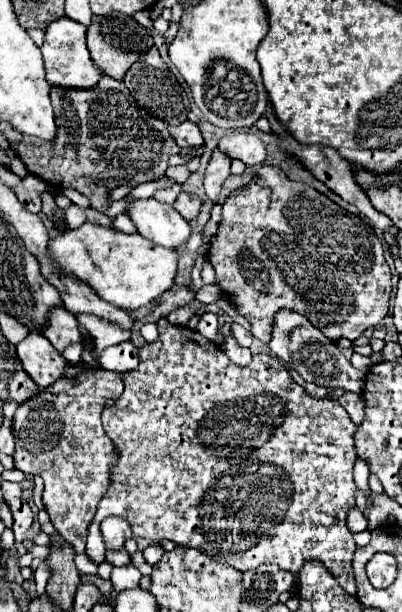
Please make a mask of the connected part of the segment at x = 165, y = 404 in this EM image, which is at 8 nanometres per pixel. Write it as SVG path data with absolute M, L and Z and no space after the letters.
M166 318L158 320L158 330L160 330L158 340L152 344L144 344L140 348L138 368L124 374L124 386L126 386L124 394L116 400L112 408L106 408L102 412L104 430L112 438L120 454L120 460L112 468L112 486L102 498L100 510L96 512L94 520L89 525L86 555L97 564L105 560L106 548L100 532L100 522L106 516L120 516L130 522L134 536L142 536L154 542L168 538L180 546L196 548L206 556L214 558L216 562L224 562L242 572L254 570L264 562L276 562L284 570L298 572L298 568L304 562L320 560L328 568L328 572L338 580L338 584L348 594L356 596L356 580L352 574L352 556L356 552L356 542L352 538L352 532L346 526L346 514L356 506L356 490L358 490L352 476L352 468L356 464L356 448L354 448L356 424L348 418L348 412L340 406L338 400L310 396L300 384L296 384L288 374L282 372L282 364L270 354L256 354L250 366L240 368L228 360L228 356L222 352L218 344L208 342L208 338L204 338L196 330L174 326Z

